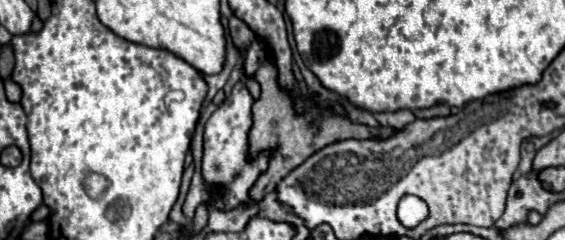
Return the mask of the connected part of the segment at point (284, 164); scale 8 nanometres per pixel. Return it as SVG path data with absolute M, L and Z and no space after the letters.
M264 61L258 67L258 71L254 73L254 79L260 83L262 93L260 93L260 99L256 99L252 105L252 127L248 133L248 155L250 155L250 159L254 159L260 153L268 151L270 161L268 161L268 169L264 173L260 173L260 177L252 185L252 189L248 193L250 201L244 203L244 207L260 203L266 193L274 191L276 183L280 179L284 179L284 175L288 175L288 171L298 167L304 159L308 159L308 155L316 153L318 149L322 149L328 143L344 141L344 139L388 139L398 131L394 127L364 127L364 125L352 125L352 123L342 125L344 115L342 115L340 105L334 107L334 111L326 111L322 107L320 109L308 107L306 115L296 115L292 109L290 95L286 91L280 91L280 85L276 83L278 71L272 61Z

